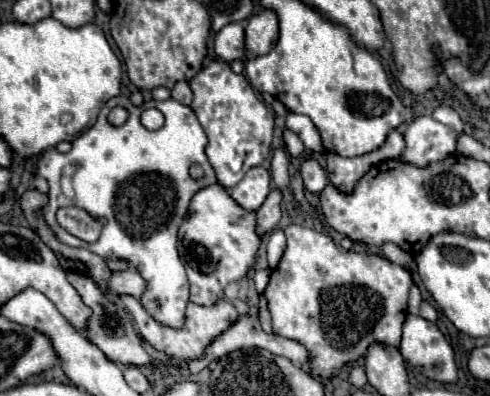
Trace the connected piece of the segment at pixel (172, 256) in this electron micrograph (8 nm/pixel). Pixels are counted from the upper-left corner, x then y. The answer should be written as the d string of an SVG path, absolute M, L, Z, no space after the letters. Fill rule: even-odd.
M118 95L104 103L96 123L74 139L74 145L68 153L60 153L52 147L46 149L38 161L38 175L42 175L50 185L48 205L42 207L42 219L46 219L46 225L54 231L56 239L70 247L84 247L104 259L124 259L136 267L146 279L146 291L152 291L152 301L142 301L142 305L154 319L170 327L182 327L184 309L188 303L188 279L178 255L178 227L186 217L192 195L198 189L216 183L214 169L204 155L206 145L206 133L192 107L178 103L176 99L150 99L136 107L128 97ZM116 105L126 107L130 113L128 121L120 127L114 127L106 121L108 111ZM148 107L156 107L158 111L166 113L164 127L156 131L142 127L140 113ZM192 161L204 169L204 177L198 181L188 175ZM68 165L76 169L72 175L72 199L66 197L60 187L62 171ZM66 205L76 205L90 215L104 217L108 221L94 243L86 243L58 225L56 211L58 207Z

